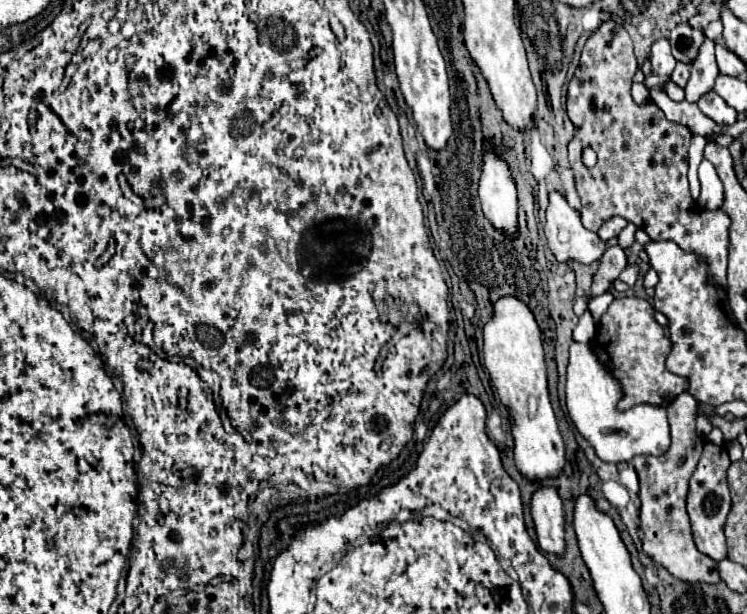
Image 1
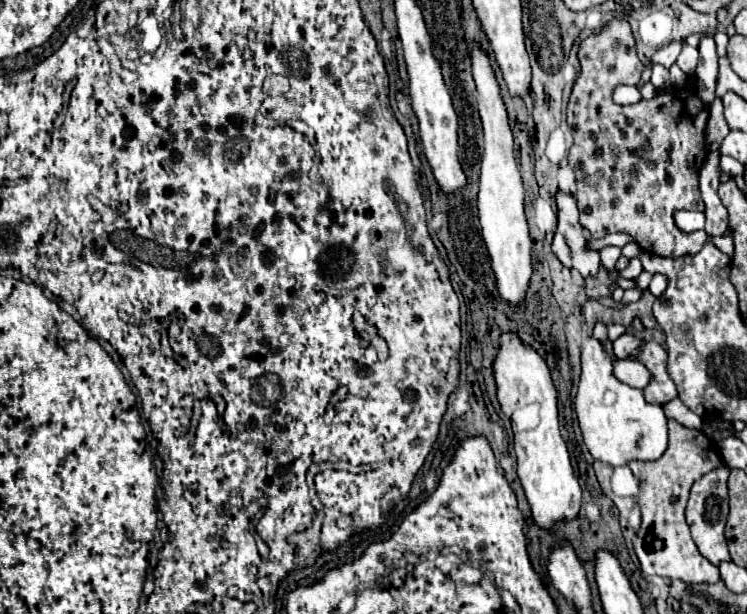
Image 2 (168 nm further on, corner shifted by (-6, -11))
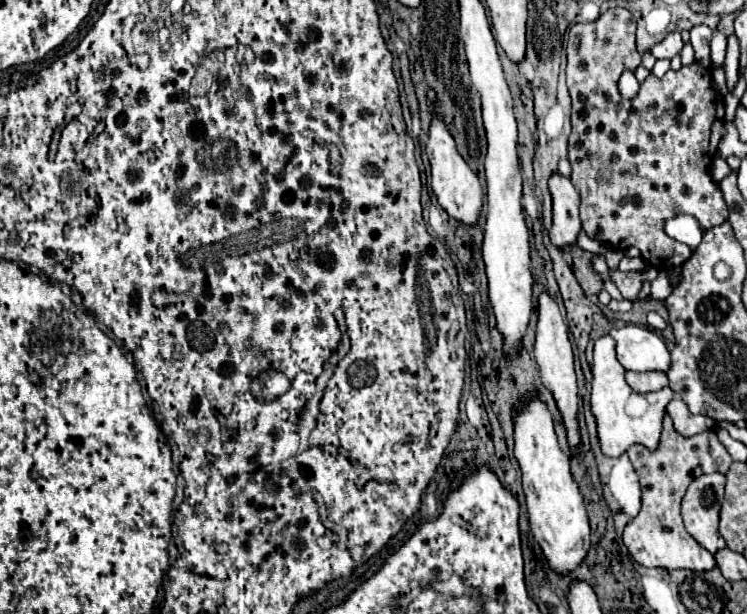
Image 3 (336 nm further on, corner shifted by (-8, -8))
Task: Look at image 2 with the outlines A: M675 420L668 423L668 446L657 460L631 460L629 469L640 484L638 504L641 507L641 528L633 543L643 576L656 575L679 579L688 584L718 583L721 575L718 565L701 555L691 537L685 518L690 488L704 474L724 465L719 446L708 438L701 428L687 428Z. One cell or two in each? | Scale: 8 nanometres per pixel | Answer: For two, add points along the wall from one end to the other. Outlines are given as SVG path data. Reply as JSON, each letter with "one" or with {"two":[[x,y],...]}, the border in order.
{"A":"one"}

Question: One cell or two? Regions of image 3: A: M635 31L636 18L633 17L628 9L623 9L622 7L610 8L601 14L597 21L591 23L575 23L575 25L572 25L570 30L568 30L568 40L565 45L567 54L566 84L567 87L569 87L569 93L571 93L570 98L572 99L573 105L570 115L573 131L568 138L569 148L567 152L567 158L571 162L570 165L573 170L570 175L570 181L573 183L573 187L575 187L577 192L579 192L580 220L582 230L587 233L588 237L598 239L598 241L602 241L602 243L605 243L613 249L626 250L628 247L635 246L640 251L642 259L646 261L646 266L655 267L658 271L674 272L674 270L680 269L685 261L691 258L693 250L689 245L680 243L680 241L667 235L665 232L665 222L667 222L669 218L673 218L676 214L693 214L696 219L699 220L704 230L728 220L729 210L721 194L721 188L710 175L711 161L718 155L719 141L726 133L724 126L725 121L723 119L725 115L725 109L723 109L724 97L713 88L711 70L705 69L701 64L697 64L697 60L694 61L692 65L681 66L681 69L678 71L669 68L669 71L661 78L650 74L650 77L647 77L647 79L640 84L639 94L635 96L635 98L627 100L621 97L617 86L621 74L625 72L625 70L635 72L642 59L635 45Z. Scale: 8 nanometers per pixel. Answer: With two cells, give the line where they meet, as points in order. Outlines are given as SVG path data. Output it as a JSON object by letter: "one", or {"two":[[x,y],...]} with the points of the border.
{"A":"one"}

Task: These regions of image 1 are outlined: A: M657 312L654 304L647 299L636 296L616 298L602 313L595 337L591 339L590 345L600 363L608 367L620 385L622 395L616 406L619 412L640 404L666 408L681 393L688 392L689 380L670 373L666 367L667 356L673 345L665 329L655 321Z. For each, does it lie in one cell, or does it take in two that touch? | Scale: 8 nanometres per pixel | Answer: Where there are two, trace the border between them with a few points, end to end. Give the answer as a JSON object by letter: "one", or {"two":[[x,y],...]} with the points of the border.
{"A":"one"}

